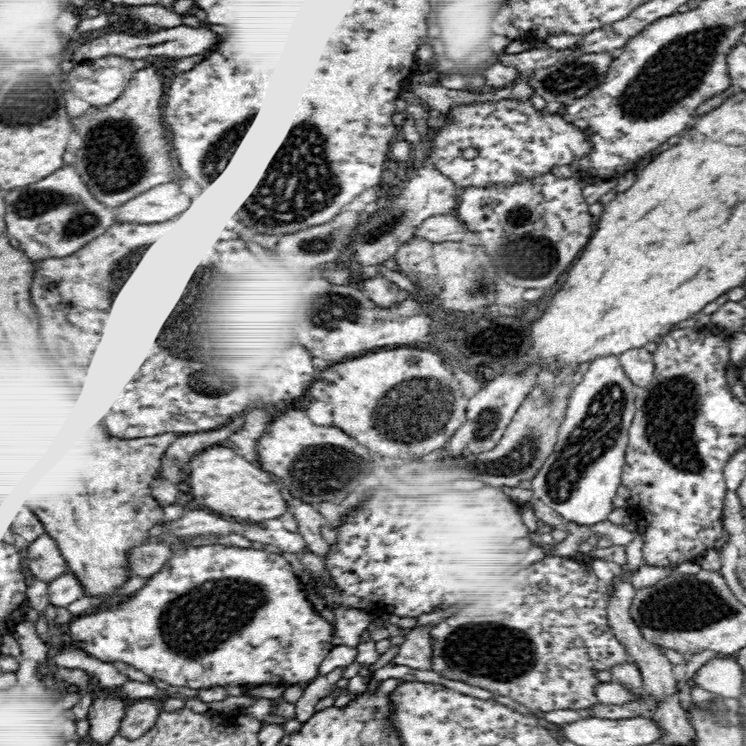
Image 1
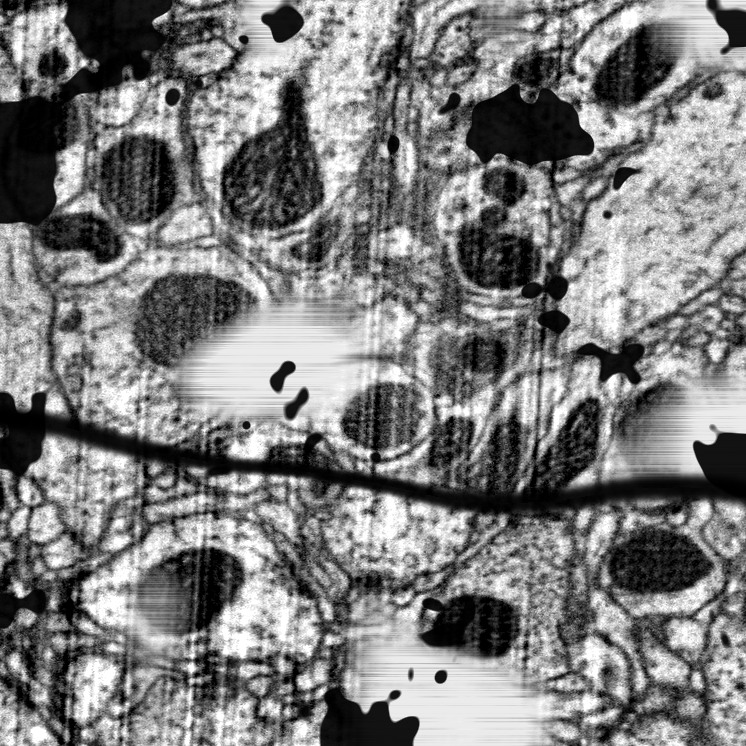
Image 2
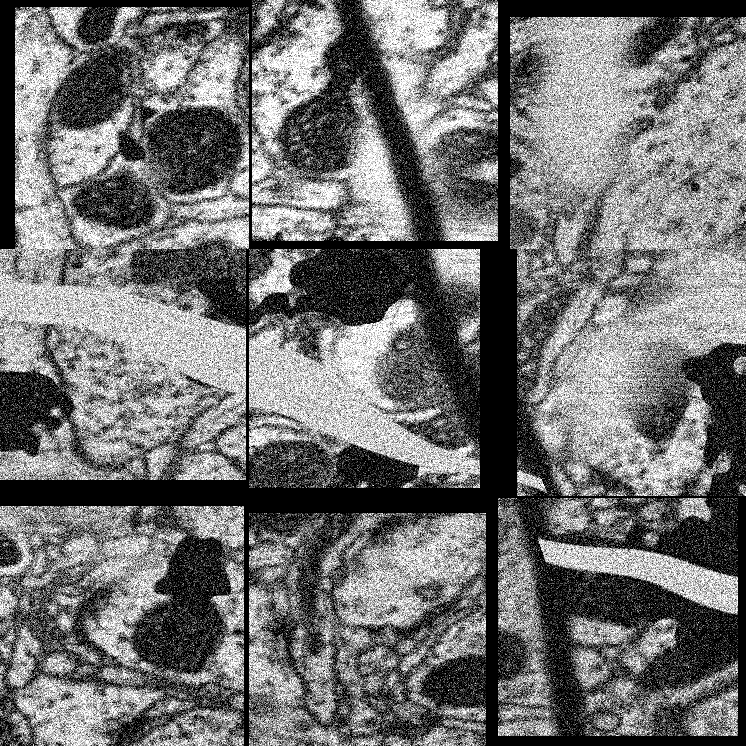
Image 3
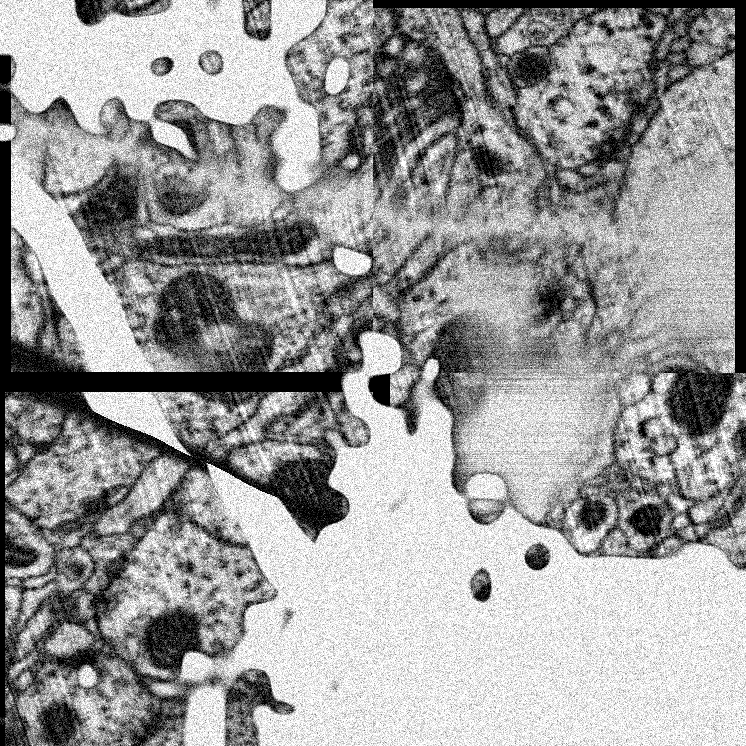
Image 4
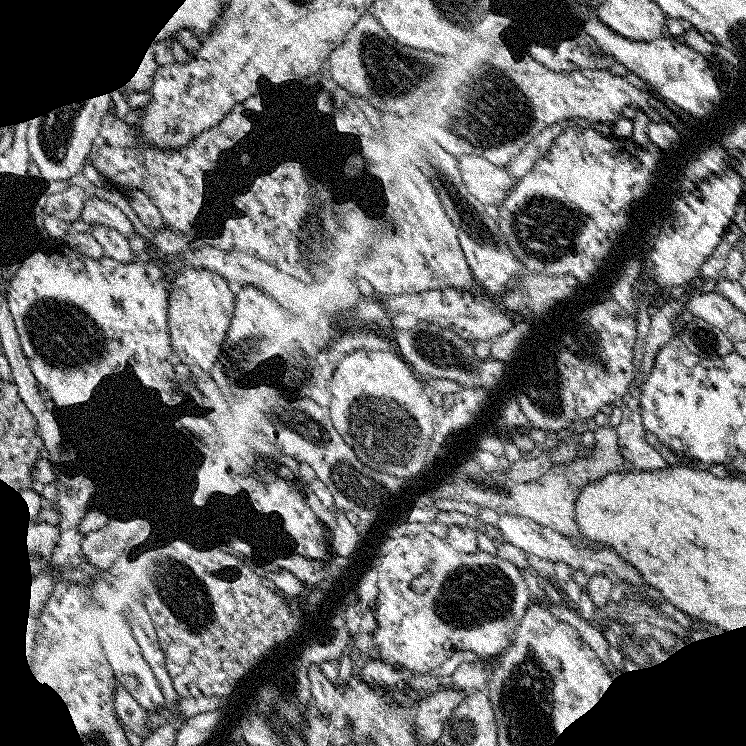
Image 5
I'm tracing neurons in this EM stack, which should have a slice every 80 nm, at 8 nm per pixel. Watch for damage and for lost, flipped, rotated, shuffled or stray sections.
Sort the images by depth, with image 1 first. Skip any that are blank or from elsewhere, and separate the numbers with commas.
1, 2, 3, 5, 4

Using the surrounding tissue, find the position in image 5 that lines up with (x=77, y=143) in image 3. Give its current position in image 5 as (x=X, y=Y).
(x=419, y=13)

